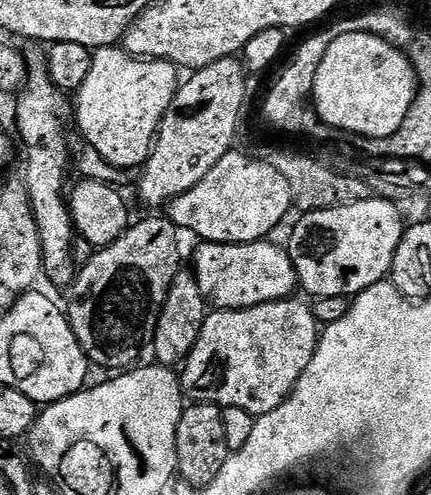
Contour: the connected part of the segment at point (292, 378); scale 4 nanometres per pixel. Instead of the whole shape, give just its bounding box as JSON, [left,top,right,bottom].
[180,298,319,418]

